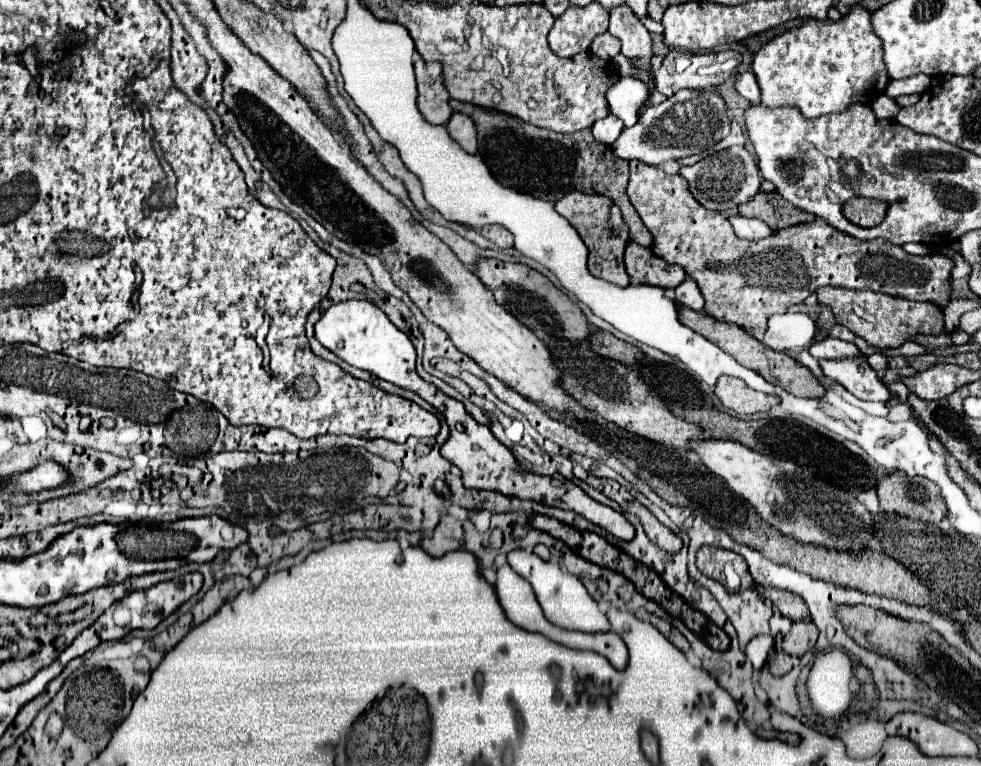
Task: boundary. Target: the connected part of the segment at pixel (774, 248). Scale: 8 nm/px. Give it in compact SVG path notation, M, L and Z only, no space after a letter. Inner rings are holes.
M632 160L628 196L632 206L638 210L640 218L644 220L644 224L654 236L652 252L670 264L682 266L686 274L694 278L696 284L700 286L706 298L704 312L718 320L738 324L748 332L764 330L772 314L786 312L790 306L804 302L810 294L814 294L816 288L824 284L836 284L836 286L854 288L854 290L874 290L874 292L884 292L900 298L934 302L938 304L938 308L946 308L946 304L950 302L950 294L952 294L950 270L954 262L942 254L910 256L908 252L904 252L902 246L894 246L882 238L866 242L866 240L846 236L844 232L834 230L822 218L816 218L810 224L798 224L798 226L778 230L770 238L762 238L758 246L752 246L750 240L740 240L734 234L730 222L720 212L710 212L704 206L700 206L690 194L688 184L680 174L666 174L662 168L642 164L640 160ZM748 264L764 264L764 268L762 272L756 272Z

